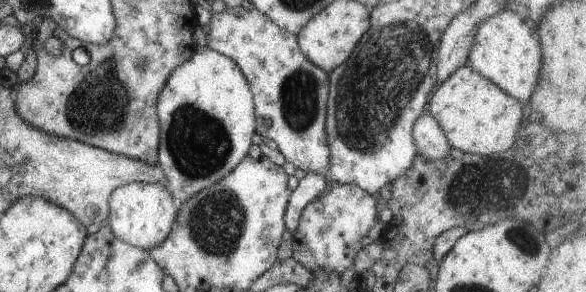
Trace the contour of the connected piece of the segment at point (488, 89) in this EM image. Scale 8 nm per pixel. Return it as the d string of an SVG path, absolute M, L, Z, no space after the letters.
M461 65L436 85L436 89L427 99L425 109L444 130L452 149L487 156L504 151L513 144L518 128L524 122L523 106L521 101L509 96L477 71Z

